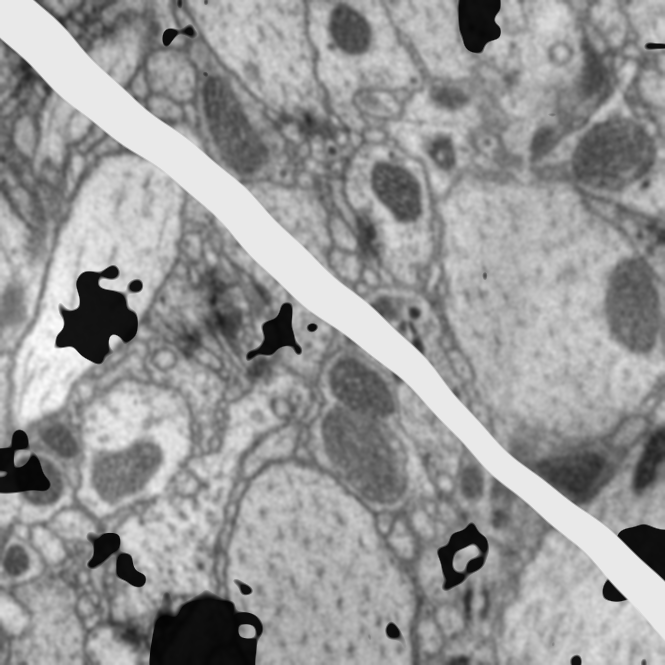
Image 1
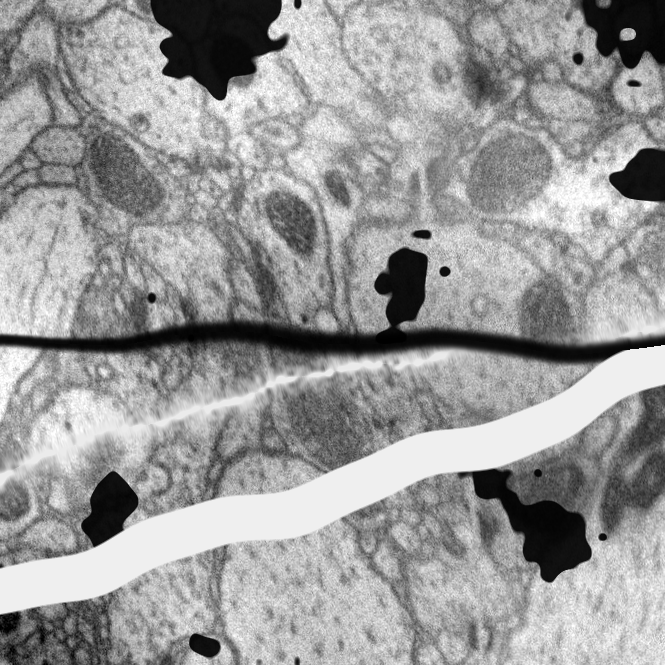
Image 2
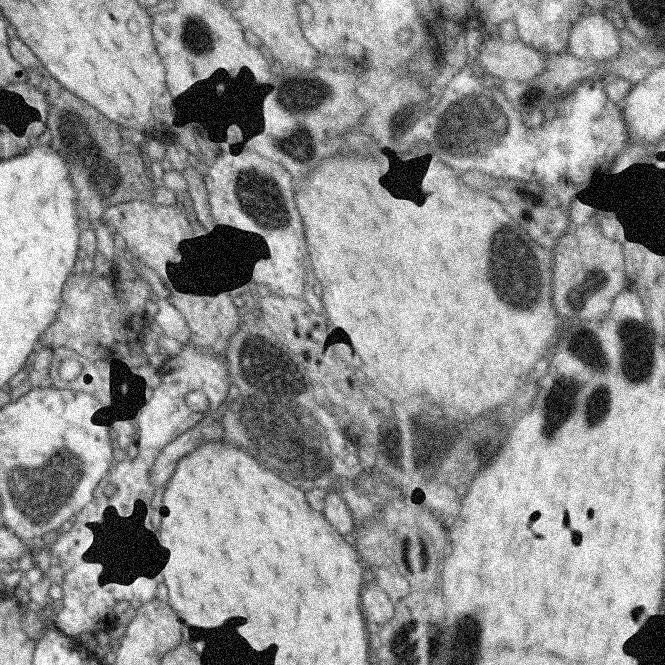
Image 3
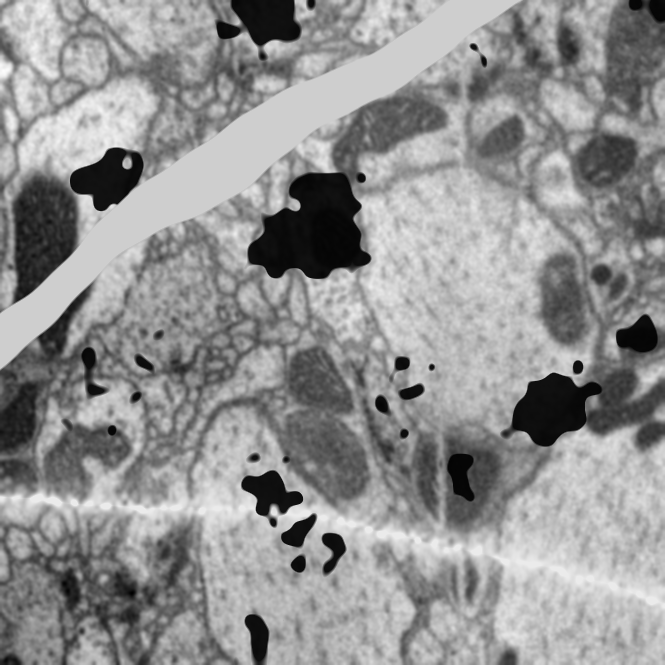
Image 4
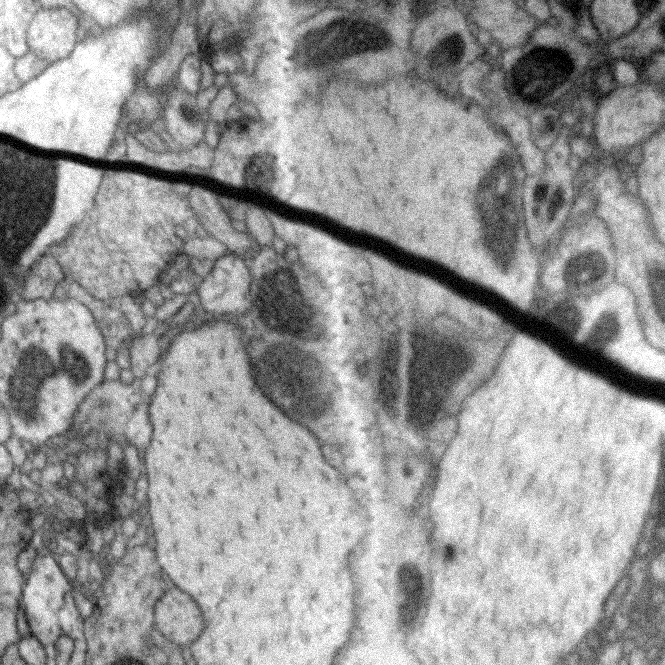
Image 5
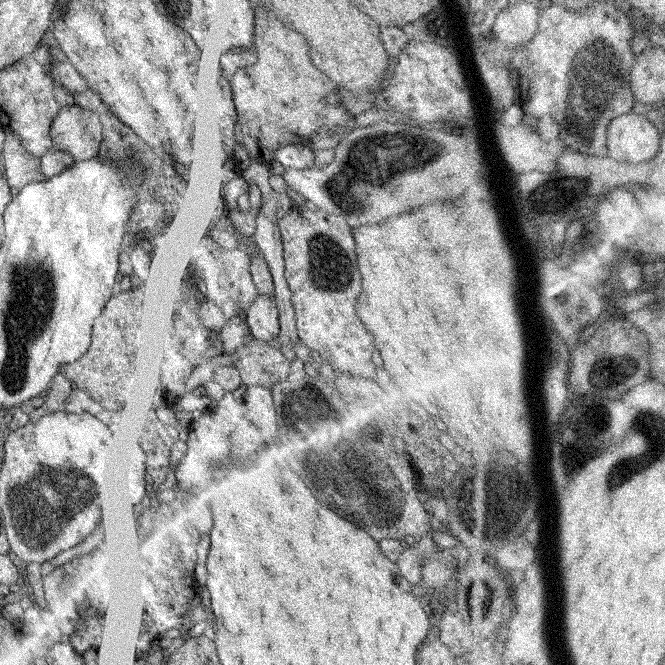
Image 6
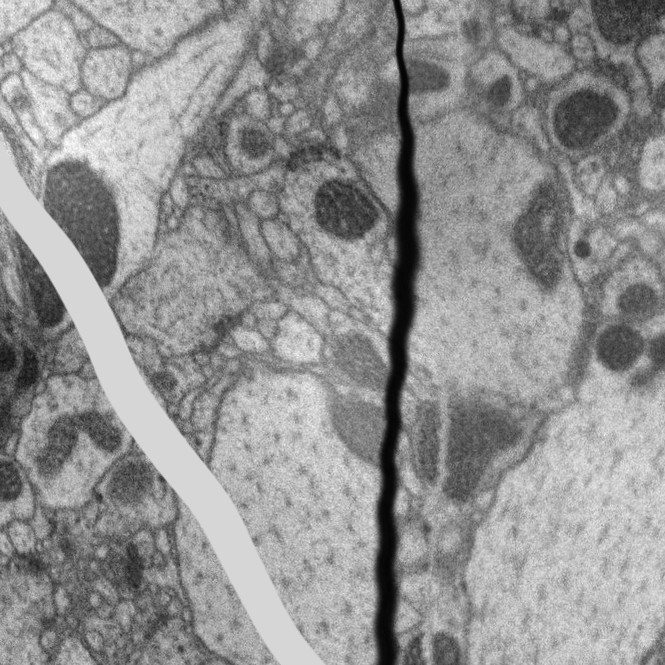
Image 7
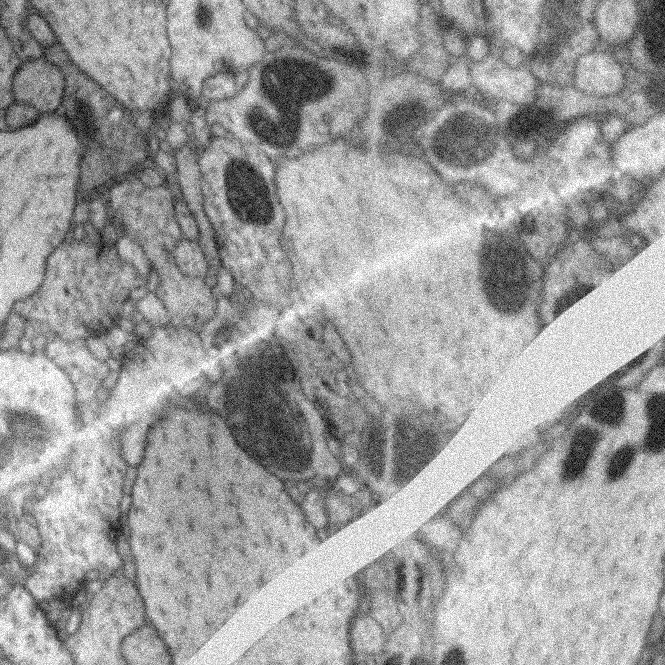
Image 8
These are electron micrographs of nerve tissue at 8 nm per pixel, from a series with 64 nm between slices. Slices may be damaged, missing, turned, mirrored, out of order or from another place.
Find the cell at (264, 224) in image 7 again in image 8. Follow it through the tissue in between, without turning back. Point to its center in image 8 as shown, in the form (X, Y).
(189, 256)

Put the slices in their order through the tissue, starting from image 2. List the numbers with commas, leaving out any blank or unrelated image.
2, 1, 3, 8, 6, 4, 5, 7

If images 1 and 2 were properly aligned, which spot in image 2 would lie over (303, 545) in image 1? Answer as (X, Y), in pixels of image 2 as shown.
(295, 577)

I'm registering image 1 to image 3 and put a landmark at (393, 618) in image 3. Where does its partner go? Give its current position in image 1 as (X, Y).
(446, 654)

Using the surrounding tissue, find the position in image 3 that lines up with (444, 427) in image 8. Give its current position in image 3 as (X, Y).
(461, 417)

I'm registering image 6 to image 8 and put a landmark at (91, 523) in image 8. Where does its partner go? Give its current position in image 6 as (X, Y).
(166, 581)

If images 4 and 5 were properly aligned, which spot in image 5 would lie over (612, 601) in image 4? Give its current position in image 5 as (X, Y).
(553, 493)

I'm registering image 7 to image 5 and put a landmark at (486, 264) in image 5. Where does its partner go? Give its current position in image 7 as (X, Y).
(533, 294)

